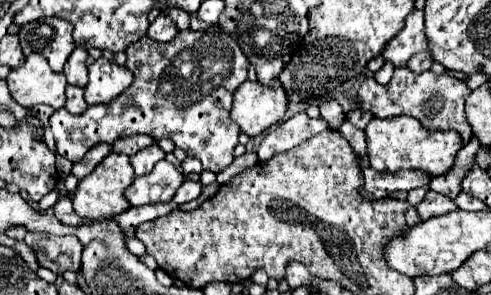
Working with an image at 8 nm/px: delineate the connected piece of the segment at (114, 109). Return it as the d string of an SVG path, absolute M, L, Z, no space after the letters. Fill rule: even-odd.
M219 26L201 32L183 30L165 44L141 36L141 40L127 48L125 66L133 72L135 80L115 100L89 106L83 114L69 114L65 108L51 114L49 126L59 156L79 162L89 148L101 142L113 144L121 136L149 134L157 140L173 140L177 148L185 150L191 158L199 158L203 168L215 174L231 166L233 150L239 144L239 128L229 118L229 110L233 94L247 80L249 70L247 56L231 36L225 36Z

